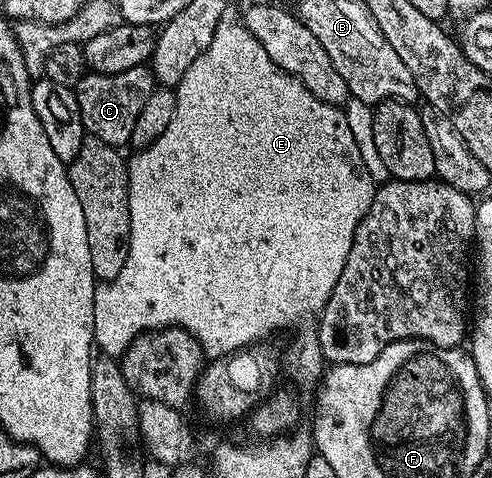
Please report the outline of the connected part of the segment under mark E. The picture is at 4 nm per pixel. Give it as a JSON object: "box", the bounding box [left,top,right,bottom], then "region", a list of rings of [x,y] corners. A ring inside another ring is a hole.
{"box":[92,18,378,358],"region":[[[225,18],[220,21],[219,26],[214,30],[214,36],[210,38],[210,44],[206,46],[206,50],[202,54],[198,54],[198,58],[194,58],[192,71],[184,75],[179,87],[175,89],[175,93],[176,109],[174,110],[174,118],[170,118],[170,126],[166,126],[166,132],[150,146],[139,149],[135,153],[136,157],[133,160],[129,159],[127,161],[130,246],[126,254],[126,266],[122,266],[122,270],[118,270],[118,278],[97,283],[96,293],[94,294],[94,330],[92,335],[95,347],[105,356],[113,358],[123,356],[125,350],[131,346],[138,333],[155,332],[158,328],[185,328],[204,347],[204,351],[209,357],[229,356],[231,352],[238,352],[242,348],[249,348],[252,344],[267,341],[271,332],[280,332],[283,328],[292,328],[299,320],[304,320],[307,316],[313,315],[312,317],[315,317],[324,311],[326,302],[342,274],[342,266],[346,266],[346,258],[350,254],[350,246],[352,245],[358,222],[362,222],[362,218],[370,210],[378,187],[370,174],[370,170],[366,170],[366,162],[362,162],[362,150],[358,150],[358,142],[354,138],[354,133],[350,131],[350,122],[346,122],[343,107],[327,104],[318,98],[314,98],[314,94],[310,94],[310,90],[306,90],[304,84],[289,76],[288,73],[283,72],[266,54],[266,50],[262,48],[262,42],[258,42],[258,38],[254,38],[254,34],[250,34],[250,30],[245,28],[243,23],[236,21],[235,24],[231,18]]]}

